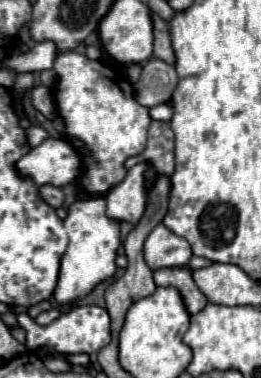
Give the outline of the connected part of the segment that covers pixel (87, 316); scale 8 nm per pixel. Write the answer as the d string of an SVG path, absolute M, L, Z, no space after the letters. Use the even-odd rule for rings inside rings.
M84 305L84 307L74 307L70 313L60 315L56 321L50 325L42 327L34 323L28 313L18 313L16 315L18 325L26 329L26 349L38 351L40 347L48 345L50 349L58 353L98 353L102 347L110 343L110 317L108 311L98 307L98 305Z

